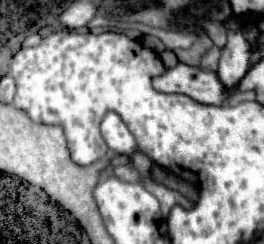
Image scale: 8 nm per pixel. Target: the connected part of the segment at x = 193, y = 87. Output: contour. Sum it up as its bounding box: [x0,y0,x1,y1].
[153,63,229,105]

